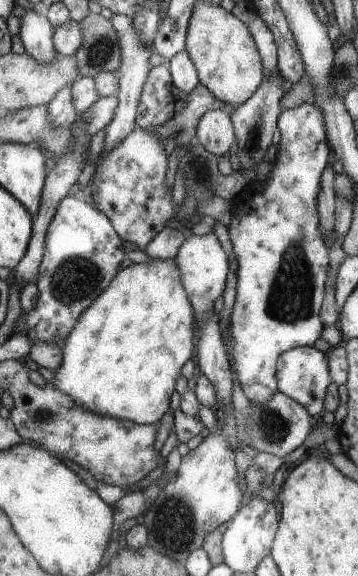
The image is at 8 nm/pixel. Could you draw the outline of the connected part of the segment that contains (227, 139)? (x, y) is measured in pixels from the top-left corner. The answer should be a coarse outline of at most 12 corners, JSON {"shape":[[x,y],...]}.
{"shape":[[228,111],[204,113],[195,138],[224,156],[235,141]]}

